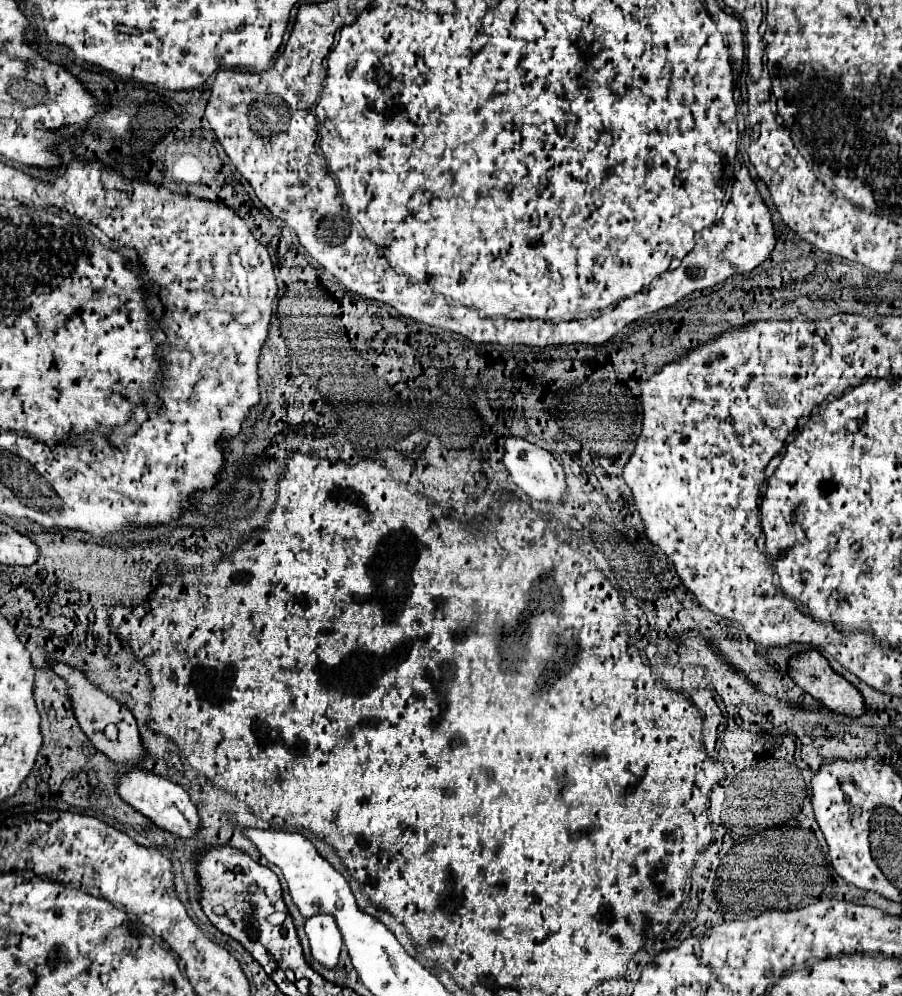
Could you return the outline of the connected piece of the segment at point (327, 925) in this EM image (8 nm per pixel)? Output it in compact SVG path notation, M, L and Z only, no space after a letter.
M314 915L304 925L306 935L310 939L312 957L324 967L334 969L338 965L340 949L342 949L342 937L340 931L332 919L332 915Z

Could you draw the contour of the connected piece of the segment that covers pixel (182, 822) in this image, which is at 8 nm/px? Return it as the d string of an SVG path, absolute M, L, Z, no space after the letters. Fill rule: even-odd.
M134 769L122 779L118 779L118 791L124 801L128 801L136 811L146 815L154 825L178 835L180 839L196 839L196 833L202 829L198 807L192 803L190 795L180 785L164 777Z

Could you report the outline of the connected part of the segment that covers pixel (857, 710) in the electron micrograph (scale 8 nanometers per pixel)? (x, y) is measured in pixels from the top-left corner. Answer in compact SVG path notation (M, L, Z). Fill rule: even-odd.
M808 651L802 653L798 659L794 657L790 661L790 675L796 681L796 685L800 689L804 689L806 693L810 693L816 701L820 701L824 707L828 707L832 713L838 715L848 715L848 717L862 717L866 713L866 703L862 693L850 683L846 681L842 675L834 673L828 665L828 661L818 653L818 651Z

